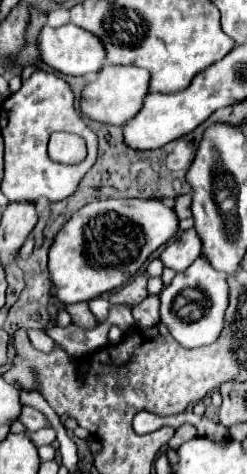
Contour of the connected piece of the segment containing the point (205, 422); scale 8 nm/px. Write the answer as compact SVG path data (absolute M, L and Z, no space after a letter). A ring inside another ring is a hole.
M184 412L184 416L186 416L186 422L196 426L198 436L204 436L204 438L210 438L210 440L216 440L216 442L224 442L224 438L228 440L228 430L222 428L220 424L214 424L204 416L196 416L194 412Z

